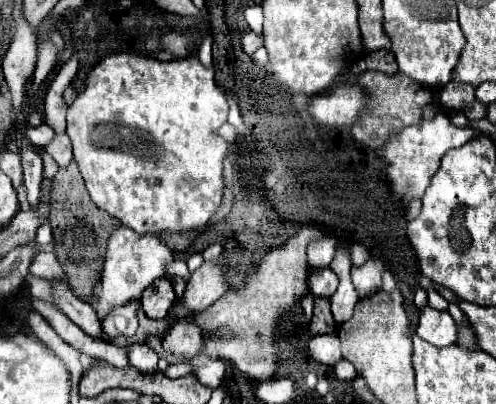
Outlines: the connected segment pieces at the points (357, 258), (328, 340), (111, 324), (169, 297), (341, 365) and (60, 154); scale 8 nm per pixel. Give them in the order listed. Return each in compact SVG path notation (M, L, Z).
M354 244L352 246L352 264L354 266L358 266L358 264L364 264L368 258L370 258L370 254L368 254L368 250L362 246L362 244Z
M322 334L322 336L314 336L308 344L308 352L310 356L326 366L334 366L342 354L340 354L340 340L336 334Z
M126 304L126 308L118 308L118 312L112 312L106 316L106 322L102 322L102 338L104 340L116 340L116 338L130 338L134 336L138 328L136 318L136 306Z
M156 280L146 294L142 294L142 308L148 318L166 318L176 304L176 294L170 280Z
M340 360L336 366L334 366L334 374L340 378L340 380L354 380L358 374L356 374L356 368L348 362L348 360Z
M66 134L54 136L54 140L46 146L46 152L56 160L58 166L66 166L72 160L72 148L70 148L70 138Z

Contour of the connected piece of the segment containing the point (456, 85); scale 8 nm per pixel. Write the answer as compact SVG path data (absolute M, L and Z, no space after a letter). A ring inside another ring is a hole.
M450 82L440 92L440 104L450 110L464 110L476 96L476 88L462 82Z

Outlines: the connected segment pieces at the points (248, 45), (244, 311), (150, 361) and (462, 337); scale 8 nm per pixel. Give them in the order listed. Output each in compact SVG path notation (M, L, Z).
M244 36L242 38L242 50L246 54L254 54L260 46L262 46L262 38L260 36Z
M302 226L302 230L282 248L264 254L260 266L246 278L242 288L230 290L222 300L216 300L212 306L192 316L192 322L202 328L206 356L232 362L240 372L256 380L266 380L276 372L276 322L282 314L290 312L304 294L308 294L310 266L306 262L306 246L310 238L318 234L318 228Z
M130 344L130 364L142 372L156 372L158 370L158 354L148 344Z
M452 302L452 304L448 306L448 312L452 314L452 318L456 320L458 326L458 344L464 346L464 348L476 350L476 339L474 338L474 333L465 319L462 310L458 308L458 304Z

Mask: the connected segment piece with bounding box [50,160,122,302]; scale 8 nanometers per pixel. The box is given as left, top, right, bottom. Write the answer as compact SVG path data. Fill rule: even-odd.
M74 160L66 168L60 168L52 180L50 224L54 232L54 254L58 256L58 262L64 268L66 282L76 292L78 298L88 302L88 298L94 296L94 288L100 282L100 274L104 270L108 238L122 224L116 218L112 218L108 212L102 212L90 200Z

